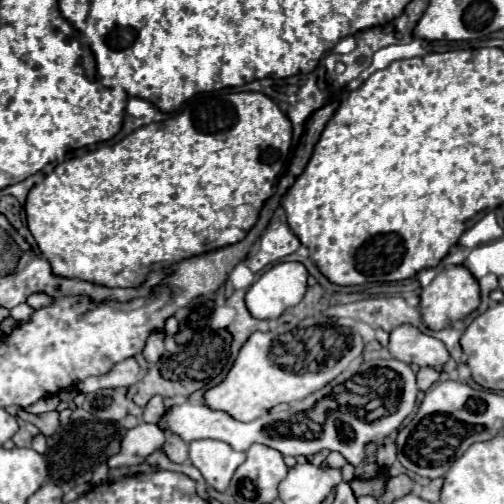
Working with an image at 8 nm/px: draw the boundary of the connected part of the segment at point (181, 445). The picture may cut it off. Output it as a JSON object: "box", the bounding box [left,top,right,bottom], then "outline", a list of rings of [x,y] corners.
{"box":[164,432,188,464],"outline":[[[166,432],[166,442],[164,442],[164,452],[166,456],[176,462],[176,464],[184,464],[188,460],[188,444],[172,432]]]}

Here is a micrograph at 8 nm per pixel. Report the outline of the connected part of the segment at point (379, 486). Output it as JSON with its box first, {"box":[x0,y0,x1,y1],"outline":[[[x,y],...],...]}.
{"box":[352,468,386,496],"outline":[[[382,468],[382,476],[378,478],[372,478],[372,480],[354,480],[352,482],[352,490],[356,490],[356,496],[362,496],[362,494],[370,494],[370,496],[380,496],[384,492],[384,478],[386,478],[386,470]]]}

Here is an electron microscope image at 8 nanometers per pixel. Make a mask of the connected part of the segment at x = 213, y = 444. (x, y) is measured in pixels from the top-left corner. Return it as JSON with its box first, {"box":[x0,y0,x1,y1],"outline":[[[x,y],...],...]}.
{"box":[190,440,246,492],"outline":[[[194,440],[190,442],[190,462],[200,470],[206,484],[224,492],[232,480],[234,470],[244,462],[246,454],[232,450],[220,440]]]}

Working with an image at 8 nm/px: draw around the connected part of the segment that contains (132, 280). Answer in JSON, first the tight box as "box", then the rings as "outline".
{"box":[26,92,292,288],"outline":[[[208,92],[208,94],[198,94],[192,100],[188,100],[186,106],[178,114],[174,114],[162,122],[142,126],[116,144],[100,146],[100,148],[90,150],[82,156],[60,162],[52,170],[52,174],[48,174],[28,194],[28,200],[26,200],[28,228],[38,242],[42,256],[52,264],[54,274],[60,274],[64,278],[84,278],[88,282],[96,282],[102,286],[122,286],[122,288],[138,286],[146,278],[146,274],[152,270],[170,268],[170,266],[174,266],[186,258],[216,250],[220,246],[240,242],[248,234],[248,230],[256,224],[260,208],[270,198],[272,186],[274,186],[272,182],[276,182],[280,172],[284,170],[284,162],[288,162],[290,144],[292,144],[292,122],[278,108],[278,104],[272,102],[266,94],[262,94],[262,92]]]}

